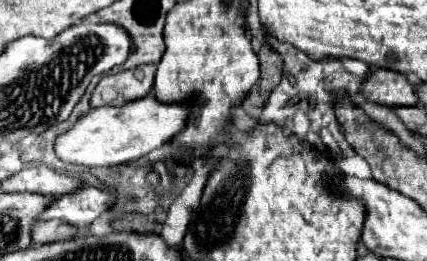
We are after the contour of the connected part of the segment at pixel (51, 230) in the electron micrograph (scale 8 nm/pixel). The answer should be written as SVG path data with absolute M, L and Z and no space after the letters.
M37 221L33 225L33 245L45 245L53 241L71 239L75 235L75 227L63 221Z

